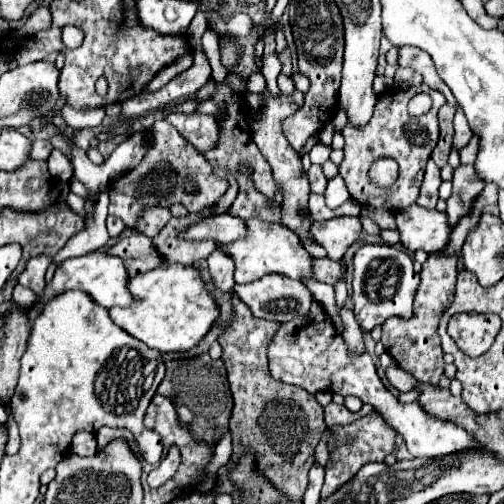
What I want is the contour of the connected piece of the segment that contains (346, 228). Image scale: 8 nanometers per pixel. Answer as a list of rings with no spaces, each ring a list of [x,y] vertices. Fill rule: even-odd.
[[[331,218],[325,222],[311,222],[309,228],[313,240],[327,250],[327,258],[331,260],[341,260],[347,248],[357,242],[361,234],[361,222],[359,218]]]

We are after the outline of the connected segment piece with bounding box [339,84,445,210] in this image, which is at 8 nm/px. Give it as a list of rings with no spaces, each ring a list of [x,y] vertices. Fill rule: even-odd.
[[[425,84],[411,86],[407,92],[395,90],[389,94],[379,96],[375,106],[375,116],[367,126],[363,126],[359,132],[355,128],[347,128],[343,137],[343,162],[339,166],[339,176],[345,180],[351,196],[357,202],[367,202],[373,208],[407,208],[411,206],[419,196],[419,184],[423,182],[423,164],[427,164],[431,150],[437,144],[439,138],[439,124],[437,124],[437,110],[445,104],[445,96]],[[411,90],[427,92],[433,98],[433,108],[423,114],[421,118],[413,118],[407,114],[407,98],[411,98]],[[375,156],[391,156],[399,164],[399,176],[393,186],[381,188],[375,186],[369,178],[369,168],[375,162]]]

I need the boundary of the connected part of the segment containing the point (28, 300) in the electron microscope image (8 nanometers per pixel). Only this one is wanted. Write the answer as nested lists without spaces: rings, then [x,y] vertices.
[[[15,284],[15,288],[13,288],[13,300],[15,300],[19,306],[31,308],[31,306],[35,304],[35,294],[33,294],[29,288],[23,288],[21,284]]]

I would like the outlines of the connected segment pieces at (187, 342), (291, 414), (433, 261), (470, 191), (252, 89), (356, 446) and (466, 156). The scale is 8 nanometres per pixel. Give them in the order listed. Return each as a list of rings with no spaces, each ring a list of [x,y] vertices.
[[[165,262],[151,272],[131,278],[127,288],[135,302],[129,308],[109,308],[109,316],[127,334],[159,352],[185,352],[197,346],[219,316],[217,306],[195,268]]]
[[[231,296],[233,320],[217,338],[223,354],[231,392],[233,392],[233,414],[229,420],[233,436],[233,456],[239,456],[239,448],[249,446],[259,456],[259,468],[267,472],[267,478],[291,500],[301,500],[307,488],[307,472],[315,460],[315,446],[325,432],[323,408],[313,394],[299,386],[289,386],[271,378],[267,368],[267,344],[279,328],[277,322],[261,320],[237,298]]]
[[[433,254],[427,258],[421,270],[421,284],[415,296],[415,308],[411,320],[387,320],[383,324],[383,346],[391,354],[391,358],[407,372],[411,372],[417,380],[437,384],[439,376],[445,370],[443,362],[443,350],[437,336],[437,326],[441,320],[441,314],[449,308],[455,292],[457,282],[457,254]]]
[[[473,164],[455,168],[451,182],[453,182],[453,194],[447,200],[447,218],[449,218],[449,228],[453,230],[463,216],[471,214],[471,206],[485,188],[485,184],[475,176]]]
[[[260,71],[251,73],[247,77],[246,90],[250,93],[261,92],[267,88],[265,78]]]
[[[375,412],[361,416],[361,418],[353,420],[351,424],[345,424],[345,426],[331,426],[329,428],[329,440],[327,440],[329,462],[325,466],[325,484],[323,484],[321,496],[329,496],[331,492],[335,492],[335,488],[339,488],[339,484],[345,484],[347,480],[351,480],[351,476],[355,476],[355,472],[363,464],[383,462],[383,458],[393,452],[395,436],[397,436],[395,430],[387,428],[387,424]]]
[[[475,135],[471,138],[469,144],[460,150],[461,164],[474,163],[479,149],[479,138]]]

